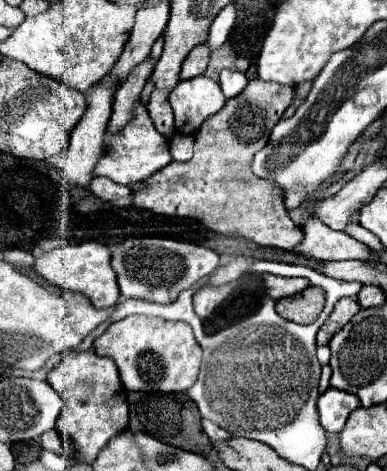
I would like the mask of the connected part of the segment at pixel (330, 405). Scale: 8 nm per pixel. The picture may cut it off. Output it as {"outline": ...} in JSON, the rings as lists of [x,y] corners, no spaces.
{"outline":[[[329,387],[317,399],[317,409],[319,409],[319,415],[321,415],[321,425],[329,433],[339,433],[343,429],[349,413],[355,411],[359,405],[361,403],[357,401],[355,395]]]}

